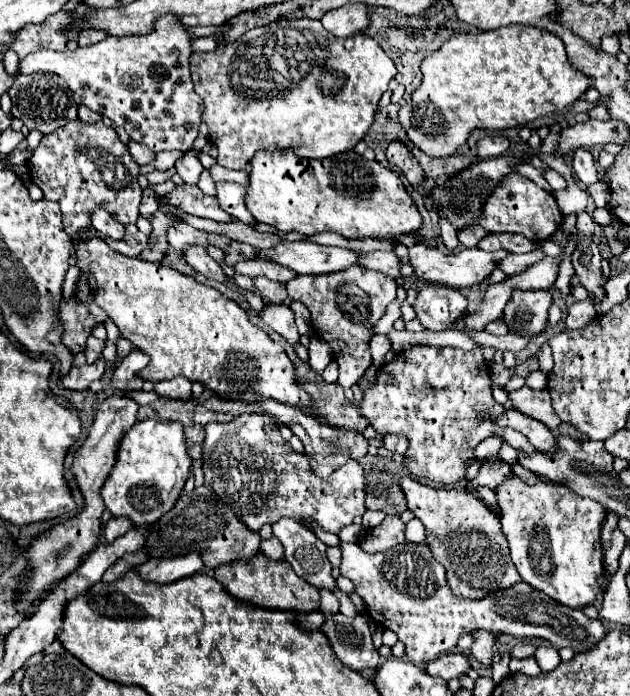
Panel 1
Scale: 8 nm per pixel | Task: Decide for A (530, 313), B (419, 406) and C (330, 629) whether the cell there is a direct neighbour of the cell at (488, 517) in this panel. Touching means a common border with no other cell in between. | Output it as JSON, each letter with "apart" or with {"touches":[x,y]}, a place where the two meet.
{"A":"apart","B":{"touches":[444,485]},"C":"apart"}

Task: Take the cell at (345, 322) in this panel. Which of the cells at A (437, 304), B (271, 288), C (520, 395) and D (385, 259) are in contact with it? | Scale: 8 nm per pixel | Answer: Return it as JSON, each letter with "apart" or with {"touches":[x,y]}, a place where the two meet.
{"A":"apart","B":{"touches":[286,289]},"C":"apart","D":{"touches":[375,270]}}

